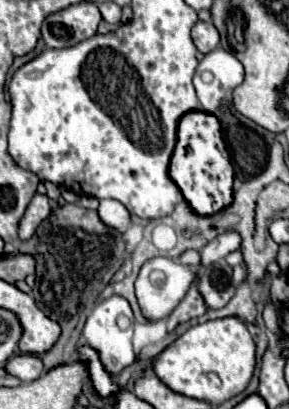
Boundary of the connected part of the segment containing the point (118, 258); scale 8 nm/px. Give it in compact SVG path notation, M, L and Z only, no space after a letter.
M65 204L63 208L53 206L51 216L39 224L37 232L29 240L19 242L19 252L37 258L37 282L33 288L35 304L63 328L57 344L41 356L45 372L49 372L65 362L73 362L75 346L81 342L81 330L95 306L95 296L103 292L113 274L129 258L129 252L123 234L103 224L97 210L75 204Z

